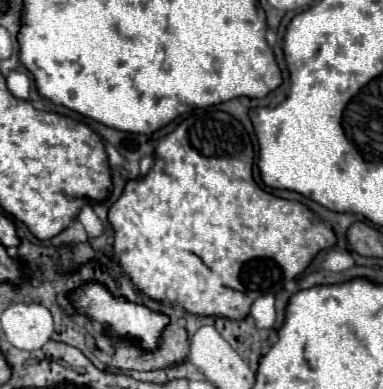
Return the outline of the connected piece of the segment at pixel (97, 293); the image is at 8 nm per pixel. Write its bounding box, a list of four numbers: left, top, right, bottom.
[68,281,170,351]

